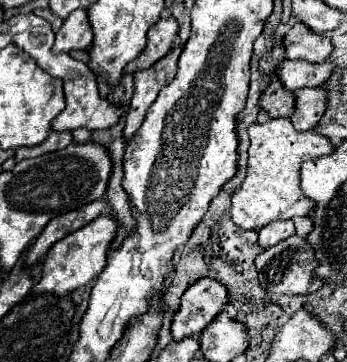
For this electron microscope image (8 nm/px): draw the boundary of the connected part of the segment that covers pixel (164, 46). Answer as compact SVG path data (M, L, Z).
M160 18L150 30L148 30L148 44L146 48L124 68L124 72L138 72L144 68L150 68L156 60L164 56L174 46L178 34L178 22L174 18Z

